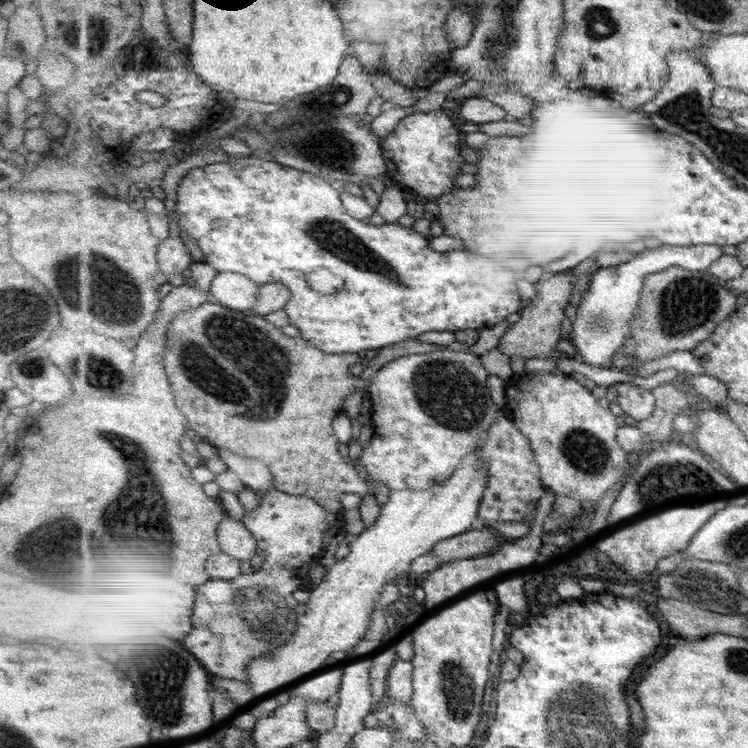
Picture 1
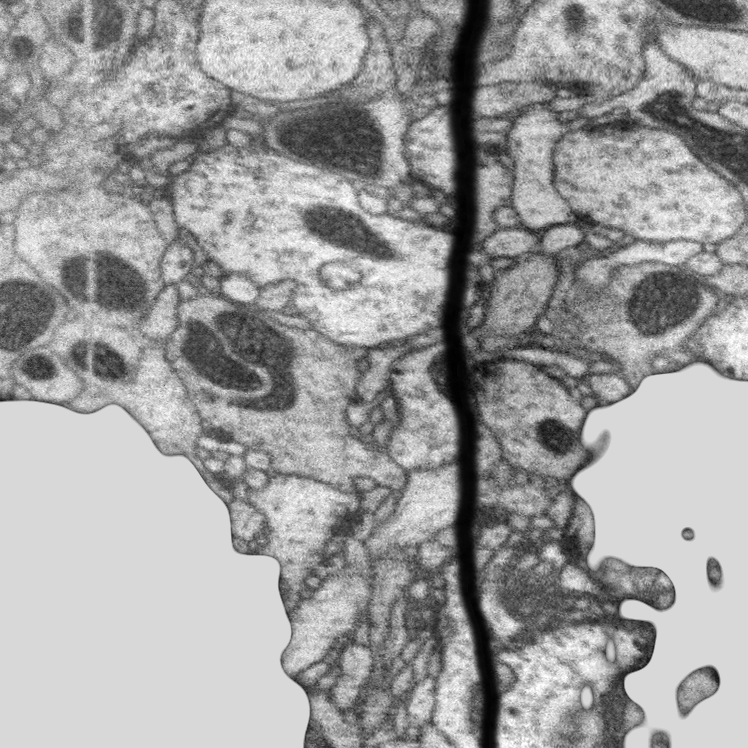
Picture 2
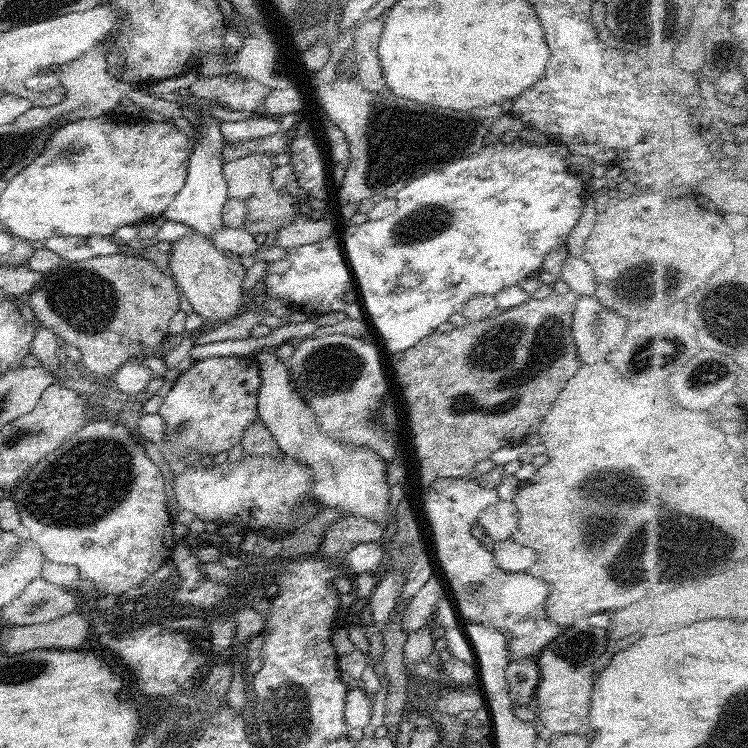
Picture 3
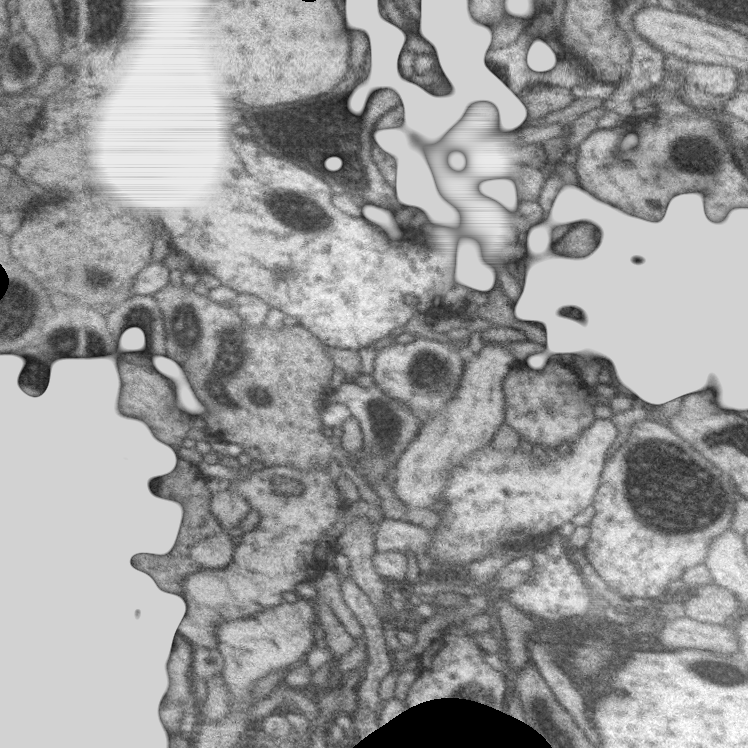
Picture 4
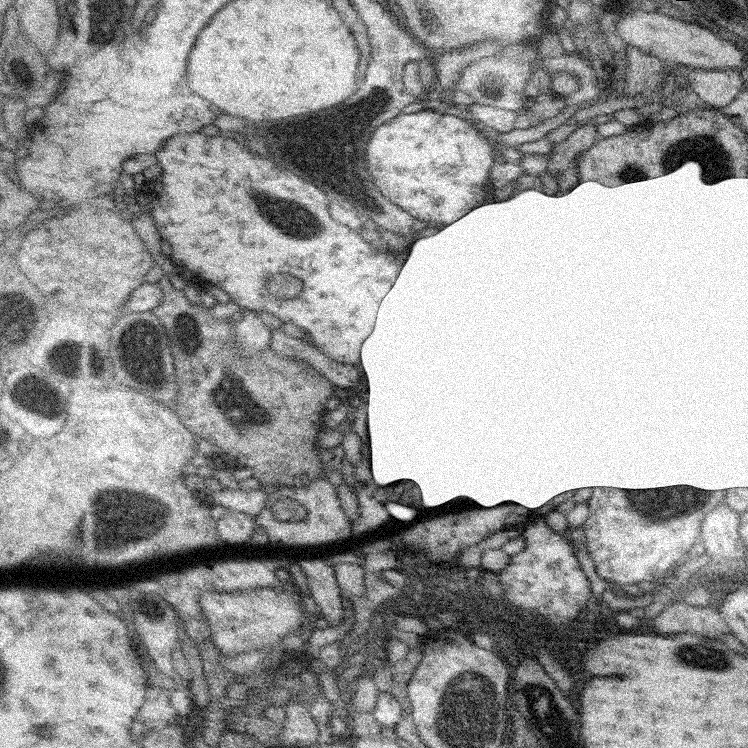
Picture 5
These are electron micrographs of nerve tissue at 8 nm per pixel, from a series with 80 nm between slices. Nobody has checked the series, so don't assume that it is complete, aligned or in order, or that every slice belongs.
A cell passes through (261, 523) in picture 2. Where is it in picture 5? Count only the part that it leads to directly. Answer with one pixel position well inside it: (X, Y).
(238, 529)

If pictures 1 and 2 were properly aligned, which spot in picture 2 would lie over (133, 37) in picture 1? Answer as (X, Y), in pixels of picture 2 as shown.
(138, 34)

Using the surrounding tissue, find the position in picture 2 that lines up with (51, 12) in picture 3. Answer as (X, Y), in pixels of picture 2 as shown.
(699, 17)

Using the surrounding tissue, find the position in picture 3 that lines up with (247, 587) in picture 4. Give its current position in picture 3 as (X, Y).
(483, 592)

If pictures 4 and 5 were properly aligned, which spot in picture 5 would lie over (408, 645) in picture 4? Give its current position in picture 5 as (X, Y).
(405, 630)

